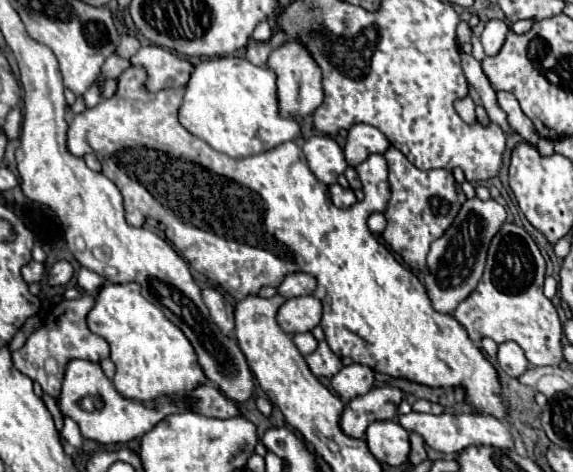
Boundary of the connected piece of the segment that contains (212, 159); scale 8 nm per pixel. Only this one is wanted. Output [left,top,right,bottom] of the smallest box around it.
[67,67,507,421]

